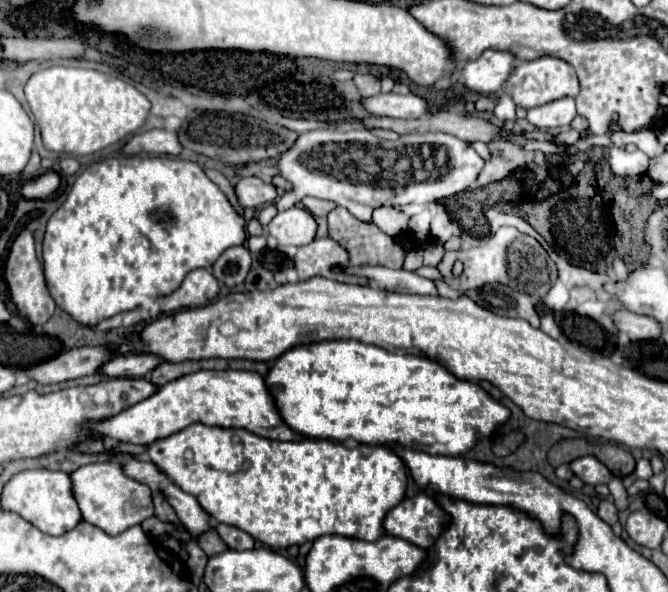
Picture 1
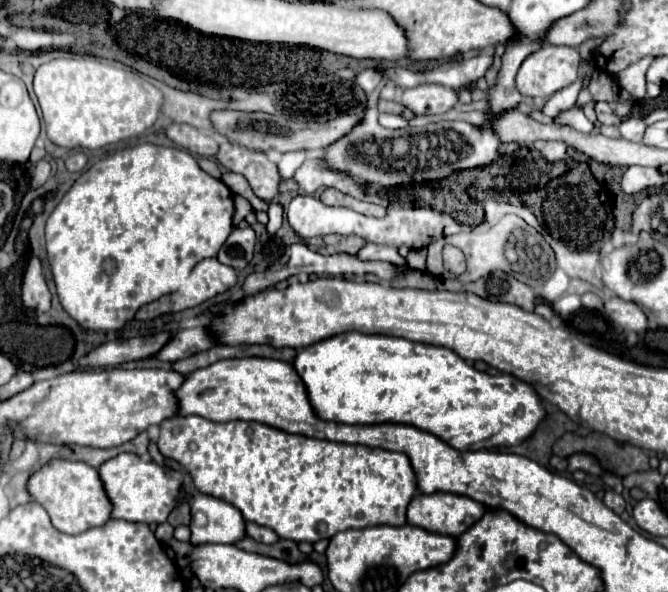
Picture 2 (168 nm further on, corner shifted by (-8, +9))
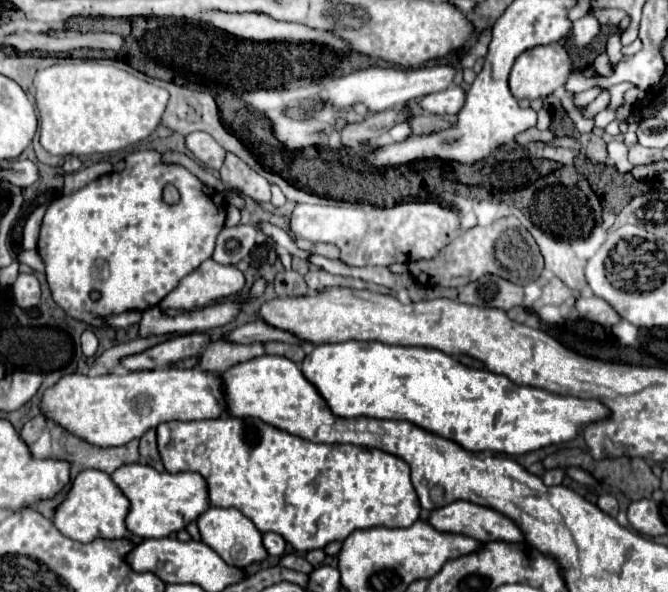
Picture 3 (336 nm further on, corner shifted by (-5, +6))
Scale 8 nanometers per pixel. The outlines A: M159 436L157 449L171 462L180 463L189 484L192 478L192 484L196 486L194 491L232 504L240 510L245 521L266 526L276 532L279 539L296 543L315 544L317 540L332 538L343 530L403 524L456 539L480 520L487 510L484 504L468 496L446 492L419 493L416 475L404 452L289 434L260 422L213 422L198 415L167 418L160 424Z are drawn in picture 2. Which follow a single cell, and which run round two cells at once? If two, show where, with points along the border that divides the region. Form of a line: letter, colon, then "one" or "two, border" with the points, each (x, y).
A: two, border (418, 492), (408, 502), (406, 508), (407, 523)

